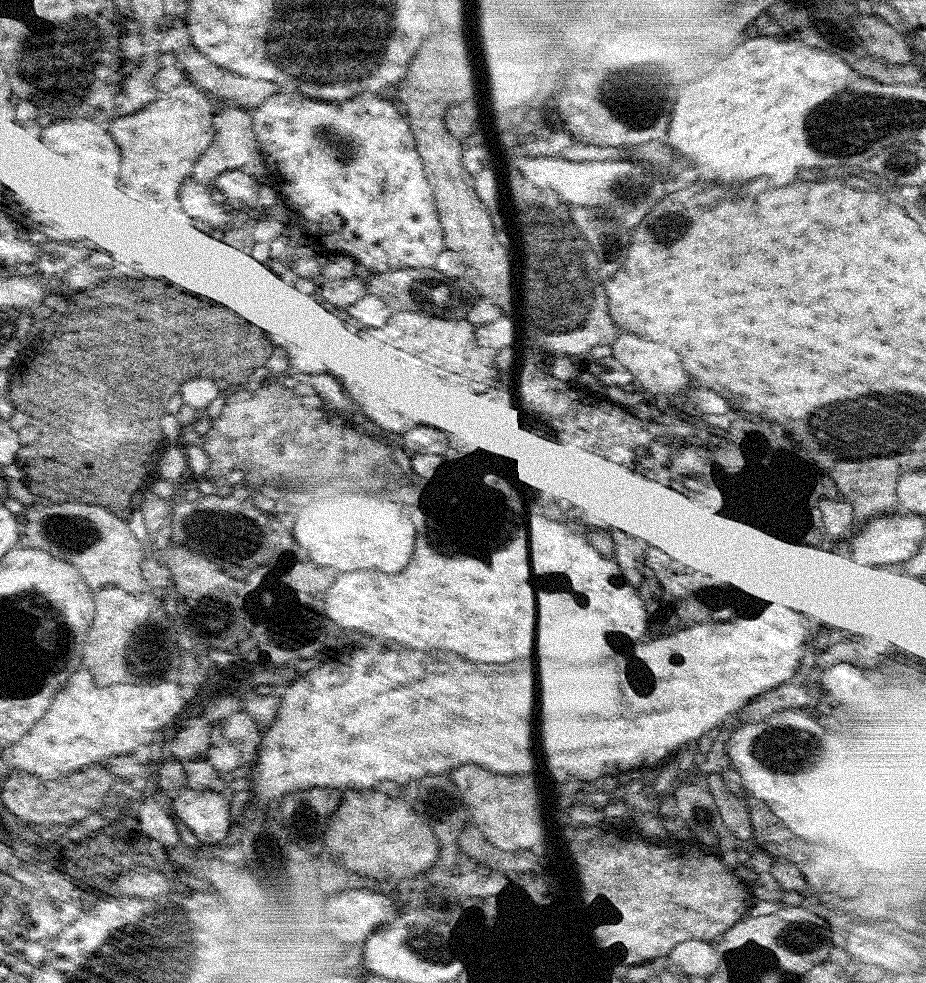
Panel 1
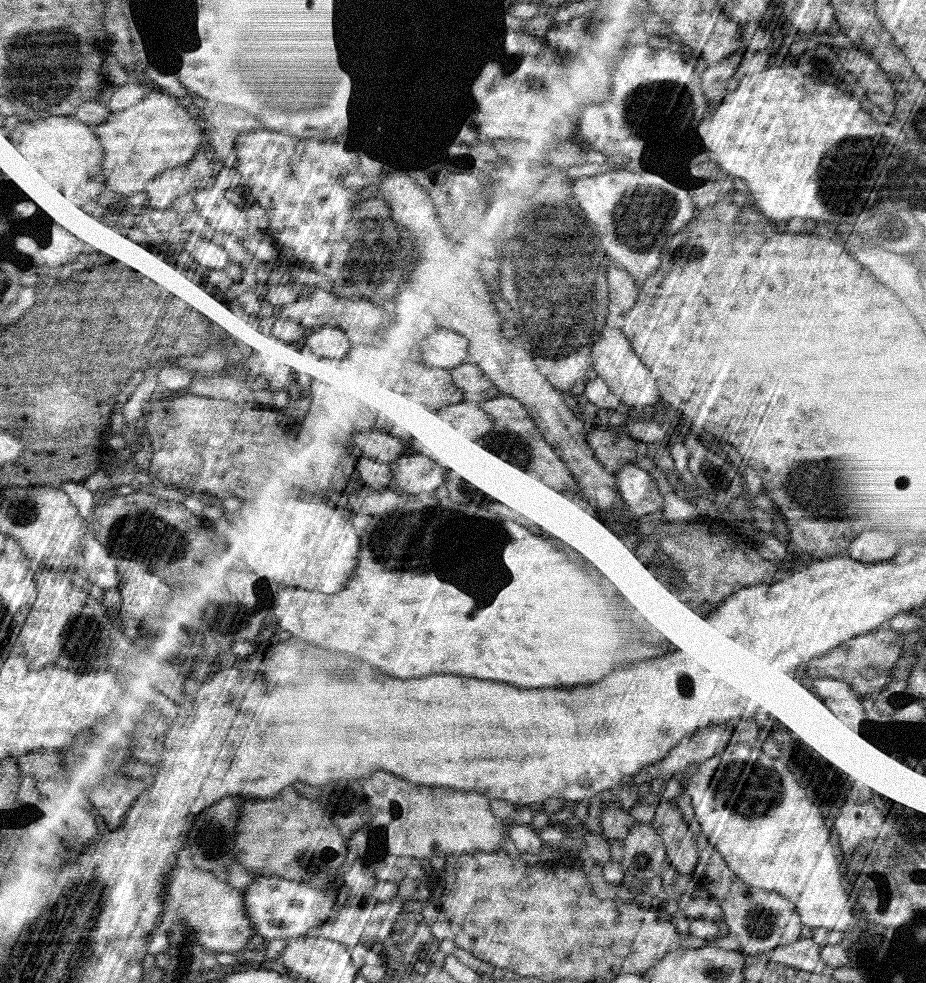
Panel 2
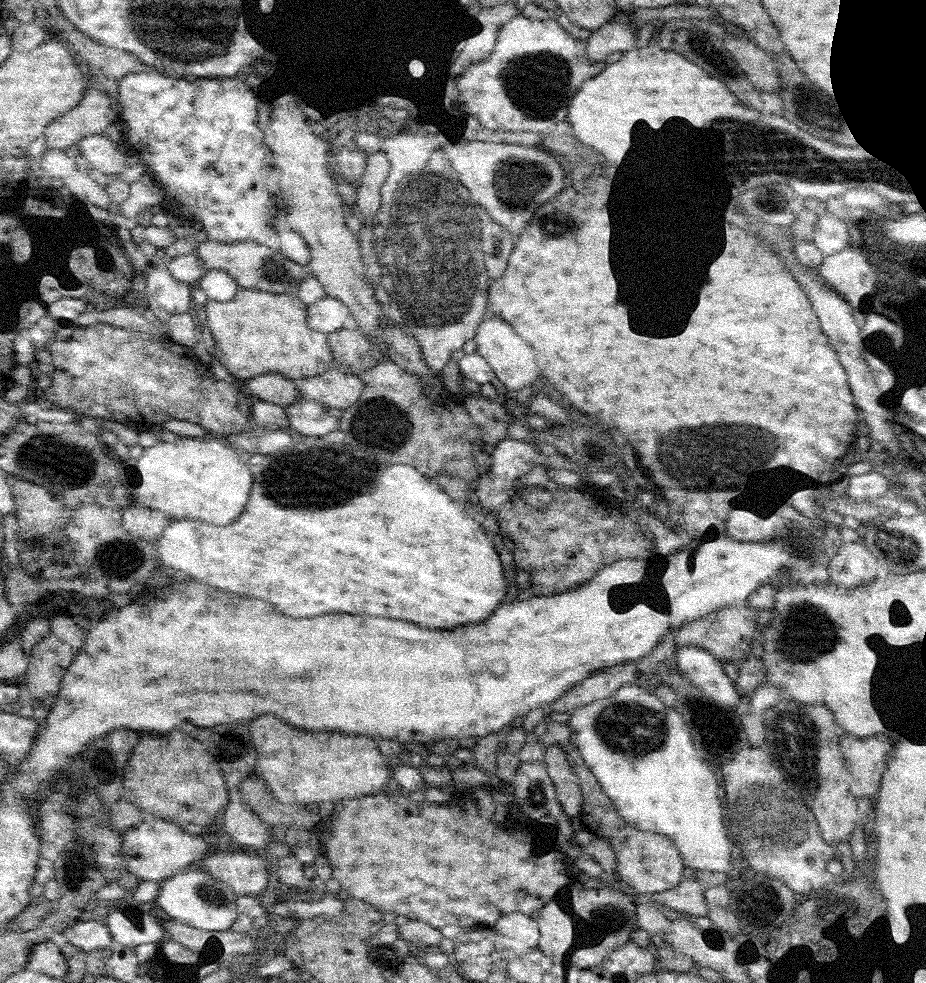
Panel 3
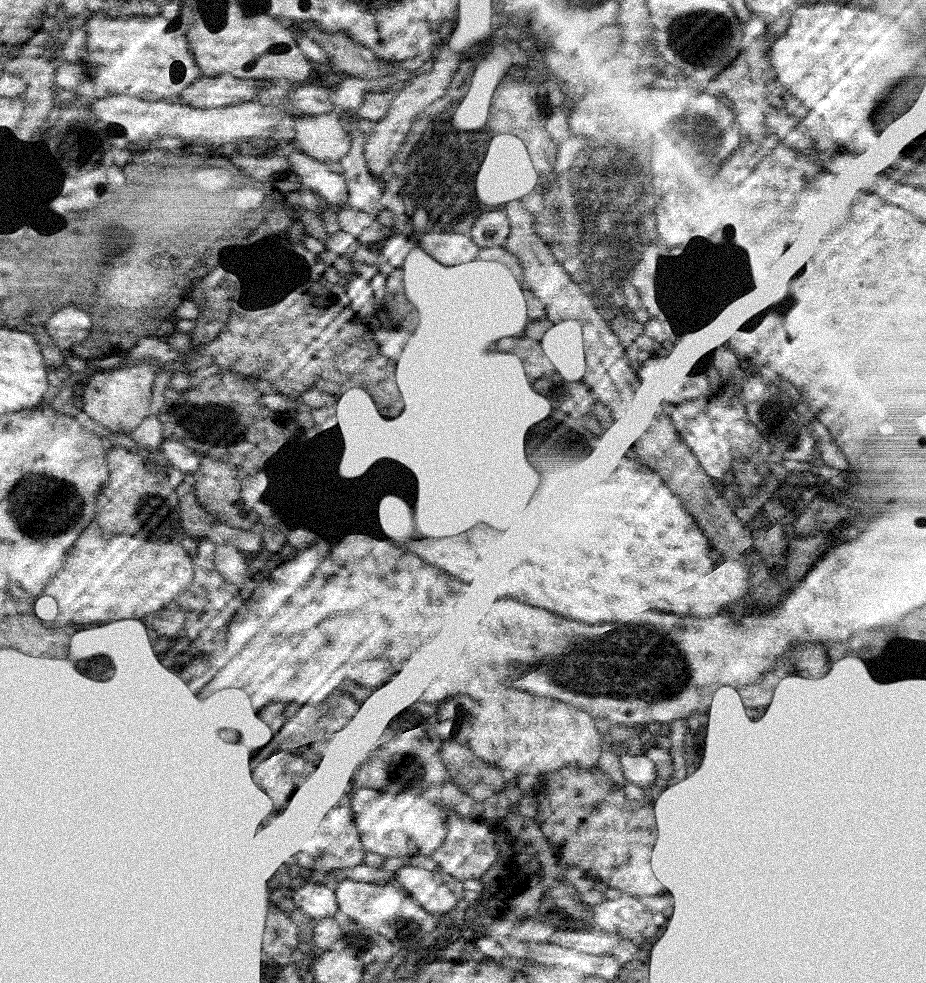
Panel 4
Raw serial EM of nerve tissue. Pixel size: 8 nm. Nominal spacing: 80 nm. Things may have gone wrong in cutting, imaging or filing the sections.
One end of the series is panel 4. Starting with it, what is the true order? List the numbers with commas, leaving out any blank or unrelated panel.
4, 2, 3, 1

